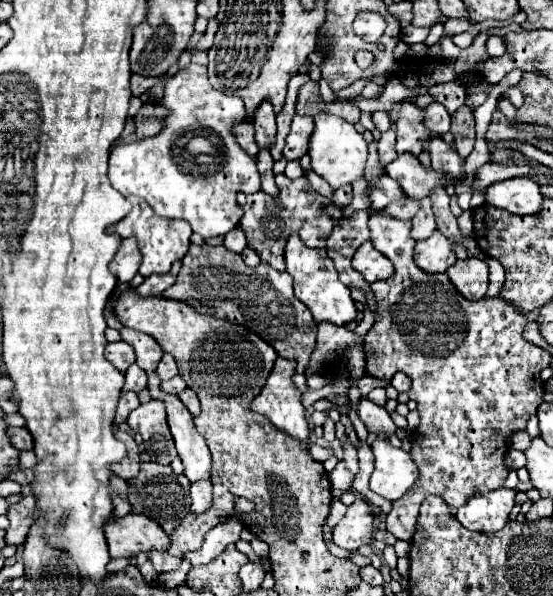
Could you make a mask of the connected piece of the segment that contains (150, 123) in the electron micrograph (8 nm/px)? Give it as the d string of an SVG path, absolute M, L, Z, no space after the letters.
M143 105L135 115L137 139L147 139L147 137L157 135L163 127L165 115L169 115L169 111L165 111L165 107L161 105Z

